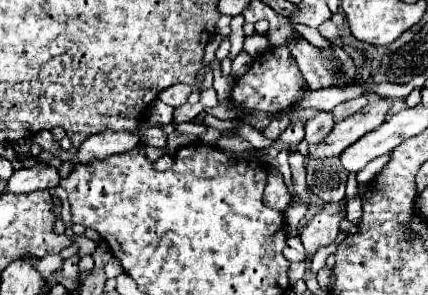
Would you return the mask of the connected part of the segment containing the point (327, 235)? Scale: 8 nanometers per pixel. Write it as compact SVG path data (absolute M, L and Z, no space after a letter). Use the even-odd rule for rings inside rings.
M343 199L339 203L323 205L321 211L315 217L311 217L309 223L303 227L299 237L301 237L303 247L309 257L313 257L313 253L319 247L329 245L336 239L341 219L345 219L345 205L347 205L347 199Z

